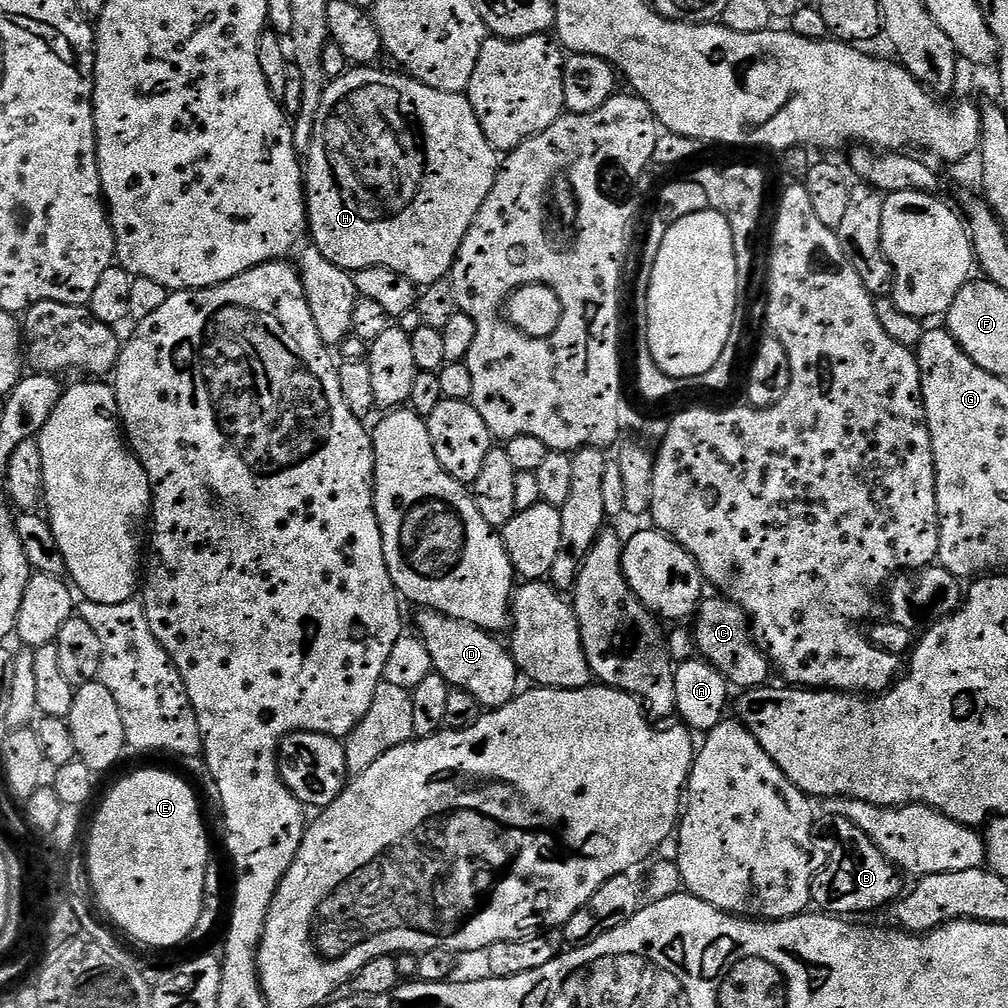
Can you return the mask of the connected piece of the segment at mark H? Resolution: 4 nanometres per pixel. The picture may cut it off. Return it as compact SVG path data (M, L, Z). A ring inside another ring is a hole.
M356 66L345 71L343 76L335 77L325 87L322 106L316 115L312 144L308 147L304 168L310 236L316 249L323 256L328 257L330 262L334 262L334 266L344 268L350 273L355 274L367 268L389 268L410 278L417 286L427 286L445 279L451 273L462 238L476 217L476 212L481 208L482 202L493 189L499 172L500 156L485 138L481 123L478 122L467 95L458 92L440 92L437 88L426 86L420 80L414 80L407 74L396 72L383 72L380 66Z

